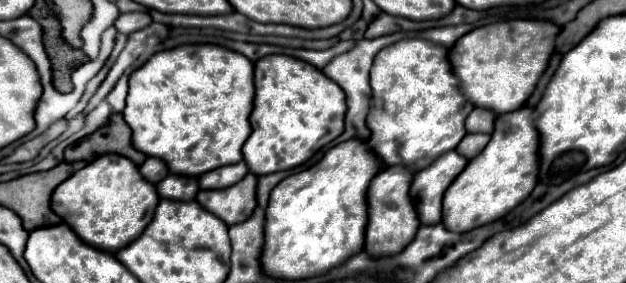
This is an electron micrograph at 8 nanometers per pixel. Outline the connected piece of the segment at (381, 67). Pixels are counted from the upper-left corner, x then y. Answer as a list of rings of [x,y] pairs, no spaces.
[[[406,38],[400,40],[382,52],[376,54],[370,72],[370,88],[372,100],[370,110],[366,116],[366,126],[370,130],[370,146],[384,160],[386,166],[404,166],[410,172],[420,172],[428,168],[436,158],[454,150],[458,142],[466,136],[464,120],[468,112],[472,112],[472,104],[466,102],[464,94],[460,92],[448,62],[448,50],[420,38]]]

